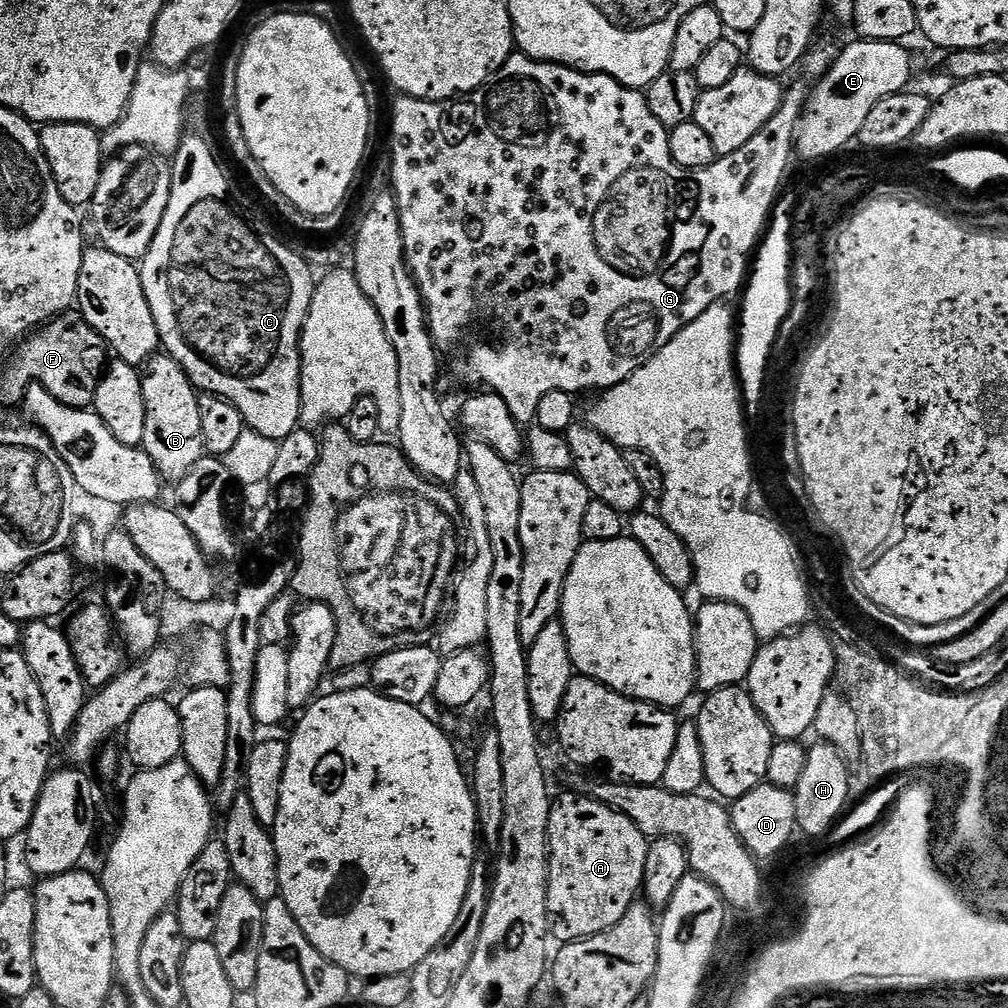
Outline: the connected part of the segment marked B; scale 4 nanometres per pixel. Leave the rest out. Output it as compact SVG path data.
M170 355L153 356L146 365L146 371L142 376L142 394L146 406L146 430L142 447L165 481L178 482L206 456L202 442L202 421L198 415L198 389L192 385L186 370L182 370L182 366L178 366L178 362L174 362Z

